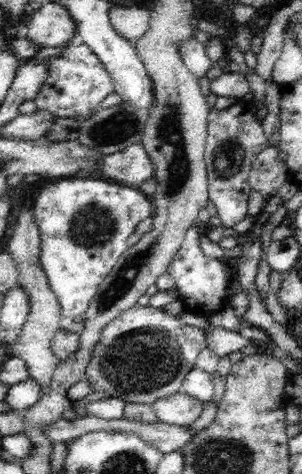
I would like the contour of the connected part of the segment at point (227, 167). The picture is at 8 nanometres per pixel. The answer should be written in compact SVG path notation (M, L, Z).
M238 100L228 108L211 109L208 115L208 135L204 143L204 156L208 169L208 196L213 201L222 227L229 232L233 225L245 219L247 201L251 193L248 173L253 158L268 145L261 120L257 120L256 108L244 100Z

